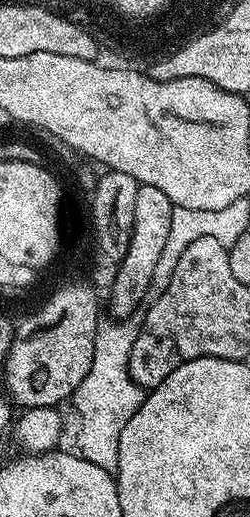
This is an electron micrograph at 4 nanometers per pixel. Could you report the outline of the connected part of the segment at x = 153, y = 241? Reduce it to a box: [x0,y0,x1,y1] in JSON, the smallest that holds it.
[110,184,173,318]

